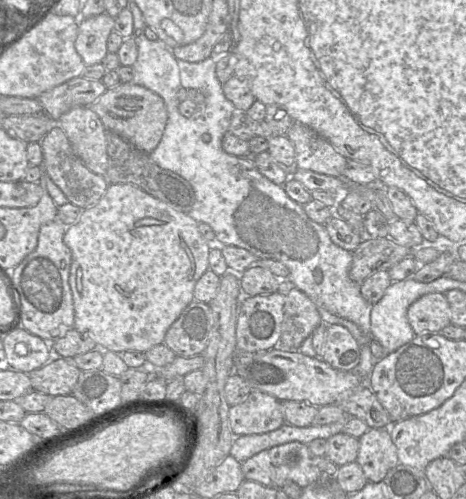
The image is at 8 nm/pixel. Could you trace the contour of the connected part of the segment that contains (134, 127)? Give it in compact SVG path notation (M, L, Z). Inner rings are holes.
M133 83L109 88L89 106L101 119L107 132L113 132L138 150L150 154L159 144L168 119L164 100L153 91Z

